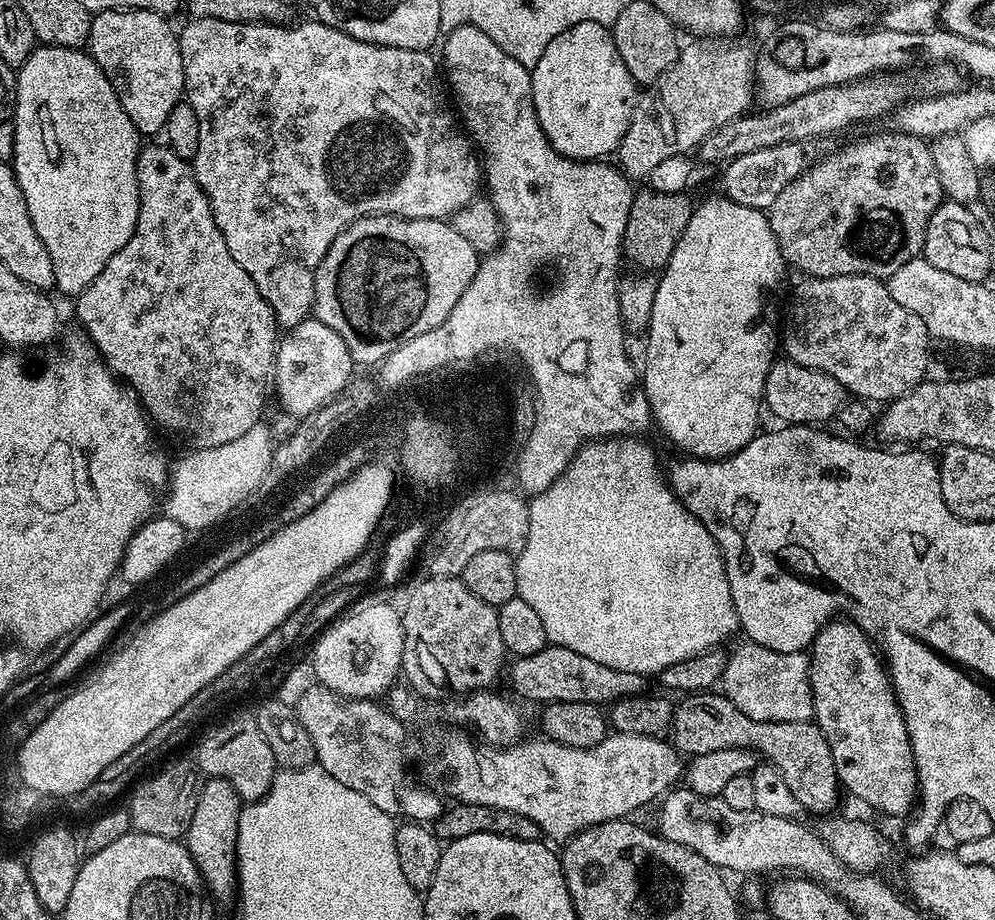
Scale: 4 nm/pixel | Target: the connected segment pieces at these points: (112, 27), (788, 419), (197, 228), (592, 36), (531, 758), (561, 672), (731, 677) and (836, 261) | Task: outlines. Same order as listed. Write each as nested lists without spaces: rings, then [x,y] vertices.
[[[111,8],[93,15],[88,35],[87,47],[90,49],[90,55],[104,69],[122,102],[122,110],[126,110],[130,122],[134,122],[137,132],[144,138],[152,138],[148,136],[154,135],[155,132],[163,133],[170,118],[170,110],[174,110],[174,106],[181,103],[185,95],[180,37],[177,29],[172,29],[164,20],[167,19],[161,13],[145,8]]]
[[[780,358],[773,361],[771,370],[768,371],[763,401],[767,411],[769,408],[781,423],[810,426],[824,424],[828,419],[831,421],[847,396],[843,384],[832,375],[798,365],[787,358]]]
[[[167,143],[152,144],[141,147],[140,157],[136,163],[136,173],[138,174],[138,186],[140,187],[140,209],[138,210],[138,222],[134,234],[130,238],[130,242],[126,242],[126,246],[122,246],[122,250],[118,250],[118,254],[114,254],[114,258],[110,258],[110,262],[106,262],[106,266],[102,266],[102,274],[98,274],[98,278],[94,278],[94,282],[90,282],[90,286],[86,286],[86,290],[75,297],[76,316],[80,319],[83,335],[87,337],[90,343],[96,347],[96,351],[100,353],[100,359],[108,365],[108,369],[113,372],[131,391],[135,392],[149,421],[157,429],[165,428],[168,432],[177,432],[180,436],[185,436],[188,440],[193,440],[195,447],[213,448],[214,446],[222,446],[226,442],[232,442],[234,438],[240,438],[242,434],[246,434],[246,430],[250,430],[254,425],[261,423],[260,415],[264,412],[264,399],[270,396],[270,381],[274,376],[276,366],[276,349],[278,347],[278,325],[276,316],[270,310],[270,306],[266,302],[266,298],[262,298],[262,294],[258,294],[258,286],[254,284],[254,278],[250,278],[250,274],[246,274],[246,270],[242,270],[242,266],[238,266],[238,262],[234,262],[234,254],[230,254],[230,246],[226,246],[226,238],[222,238],[222,230],[218,230],[218,222],[214,222],[214,214],[210,202],[206,198],[206,194],[202,190],[202,186],[198,186],[196,175],[192,173],[192,165],[189,161],[183,160],[173,148],[168,147]]]
[[[578,22],[570,30],[562,30],[546,50],[542,58],[530,69],[532,74],[532,101],[538,122],[554,150],[571,160],[598,160],[608,158],[617,151],[632,121],[638,99],[638,85],[630,78],[626,62],[618,58],[611,31],[598,22]]]
[[[613,731],[593,748],[566,746],[557,740],[539,739],[524,738],[515,744],[496,746],[496,754],[500,756],[492,762],[492,768],[480,768],[480,774],[470,776],[476,778],[476,782],[470,786],[474,790],[470,792],[470,798],[472,804],[494,806],[498,810],[514,810],[514,814],[530,818],[540,827],[545,837],[549,836],[549,841],[567,842],[595,824],[631,817],[635,808],[651,800],[659,801],[665,793],[677,787],[679,780],[676,779],[682,776],[681,753],[667,739],[659,736]]]
[[[557,644],[538,650],[538,654],[513,659],[507,669],[506,680],[512,683],[512,688],[518,695],[525,696],[528,700],[537,700],[540,706],[562,702],[608,706],[627,696],[645,695],[650,683],[649,677],[642,674],[602,666],[602,662],[594,662],[594,658],[586,658],[575,650],[566,650]]]
[[[751,642],[729,655],[722,681],[727,696],[742,714],[762,722],[802,722],[812,720],[812,683],[808,681],[810,660],[804,652],[782,654]]]
[[[885,130],[885,132],[876,132],[873,136],[864,136],[861,140],[852,140],[849,144],[841,146],[837,152],[832,152],[829,156],[824,156],[820,161],[813,163],[778,198],[774,198],[772,205],[766,209],[766,215],[770,222],[770,230],[774,230],[774,238],[778,238],[780,253],[789,265],[792,264],[805,277],[830,278],[836,275],[866,275],[887,278],[898,270],[898,266],[906,266],[906,262],[917,259],[923,253],[924,239],[926,238],[926,226],[938,210],[938,206],[945,199],[942,183],[939,182],[938,169],[934,164],[934,154],[929,141],[920,140],[916,136],[908,136],[904,132],[894,132]]]

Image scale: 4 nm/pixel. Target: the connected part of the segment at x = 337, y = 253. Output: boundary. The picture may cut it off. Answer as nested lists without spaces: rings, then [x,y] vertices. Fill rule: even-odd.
[[[364,216],[344,228],[326,250],[326,258],[316,268],[314,278],[315,319],[321,320],[346,342],[357,365],[383,361],[398,346],[417,340],[422,334],[440,329],[450,318],[450,310],[458,306],[458,298],[470,286],[481,257],[454,230],[447,219],[404,220],[401,216]]]

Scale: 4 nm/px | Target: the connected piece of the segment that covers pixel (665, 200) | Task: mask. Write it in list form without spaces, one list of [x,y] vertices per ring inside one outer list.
[[[651,188],[640,189],[633,195],[630,218],[627,219],[624,231],[622,252],[625,259],[636,264],[644,272],[662,270],[668,264],[670,254],[692,217],[693,201],[690,202],[687,193],[666,195]]]

